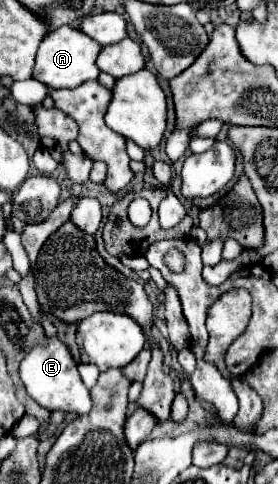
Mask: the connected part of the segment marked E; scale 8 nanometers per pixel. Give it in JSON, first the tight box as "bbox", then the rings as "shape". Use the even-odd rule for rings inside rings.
{"bbox":[21,339,91,415],"shape":[[[47,339],[47,345],[37,345],[29,355],[21,361],[21,381],[27,387],[27,395],[33,397],[47,411],[63,411],[75,415],[87,415],[91,411],[89,389],[83,385],[77,363],[69,349],[59,339]]]}

